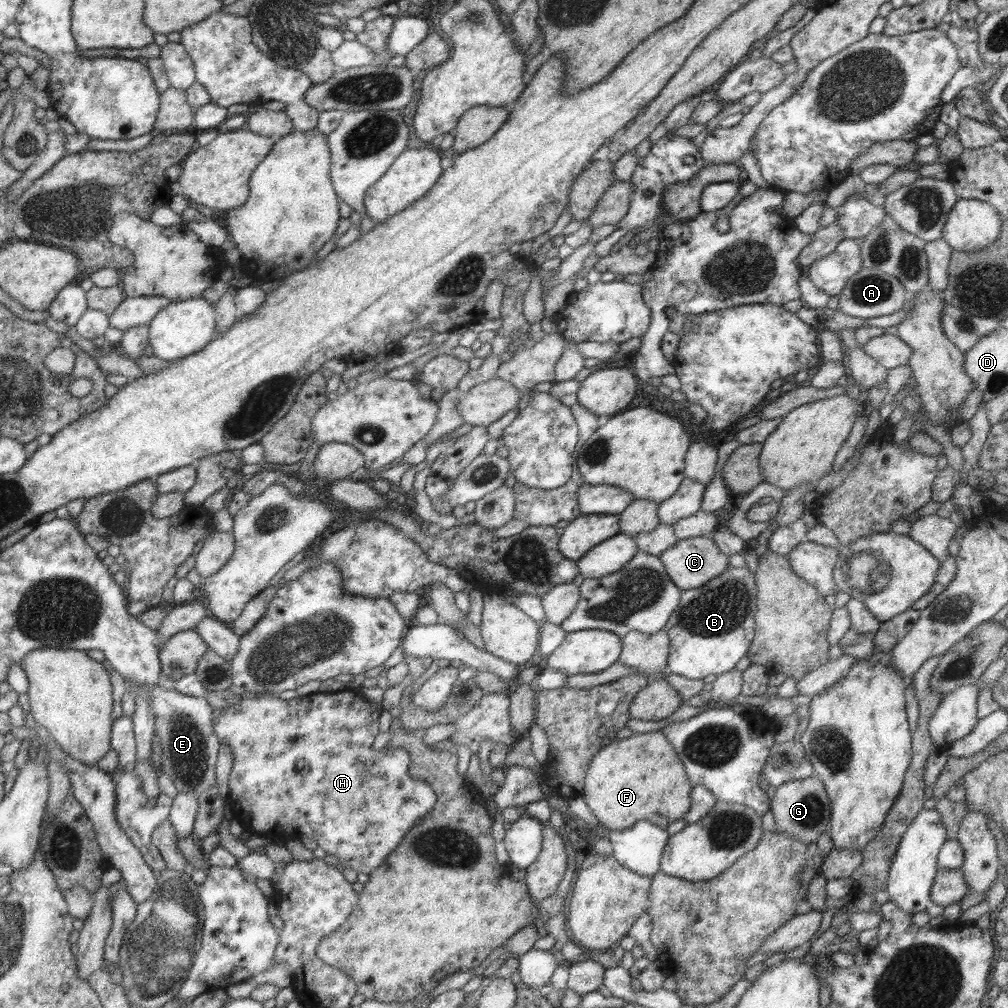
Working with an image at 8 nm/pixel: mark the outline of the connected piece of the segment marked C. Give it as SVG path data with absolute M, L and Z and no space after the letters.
M711 536L676 539L676 543L664 550L658 557L671 582L682 592L703 586L705 582L719 576L728 567L728 556L717 548Z

